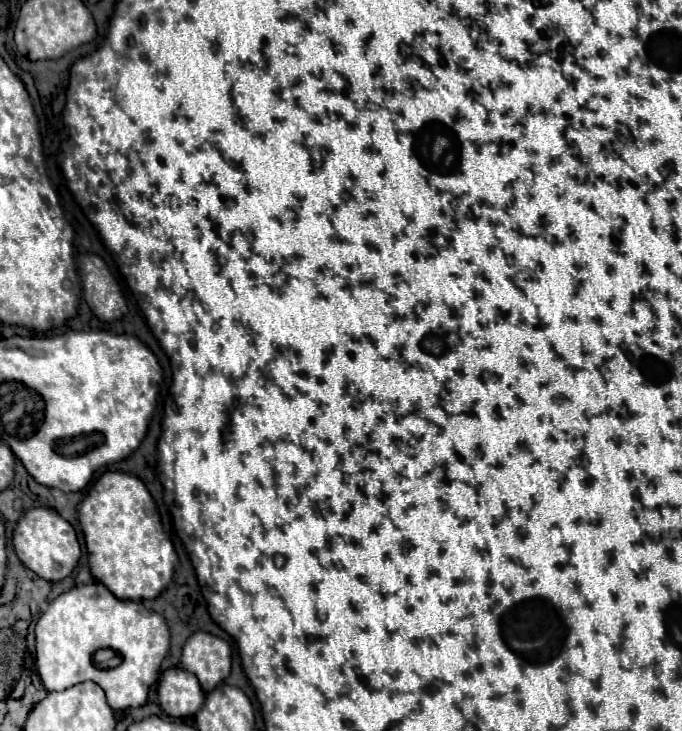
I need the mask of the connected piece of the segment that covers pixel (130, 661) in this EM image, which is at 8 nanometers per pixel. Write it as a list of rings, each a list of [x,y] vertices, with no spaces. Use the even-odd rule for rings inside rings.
[[[102,582],[82,584],[66,590],[58,598],[54,598],[48,610],[36,622],[36,668],[46,686],[46,690],[66,690],[78,682],[92,680],[96,682],[108,698],[112,710],[126,710],[142,706],[148,698],[150,686],[158,680],[160,664],[168,654],[170,646],[170,632],[160,614],[154,610],[144,608],[140,602],[134,600],[120,600],[116,598]],[[102,648],[110,648],[120,656],[120,662],[112,668],[100,668],[94,658],[96,652]]]

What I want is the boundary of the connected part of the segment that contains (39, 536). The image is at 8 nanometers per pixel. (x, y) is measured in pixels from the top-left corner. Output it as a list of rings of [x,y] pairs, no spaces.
[[[52,508],[26,510],[14,528],[12,540],[14,540],[14,550],[18,558],[24,562],[24,566],[28,566],[32,572],[36,572],[38,576],[50,582],[58,582],[66,578],[74,570],[80,558],[80,546],[74,528]]]

